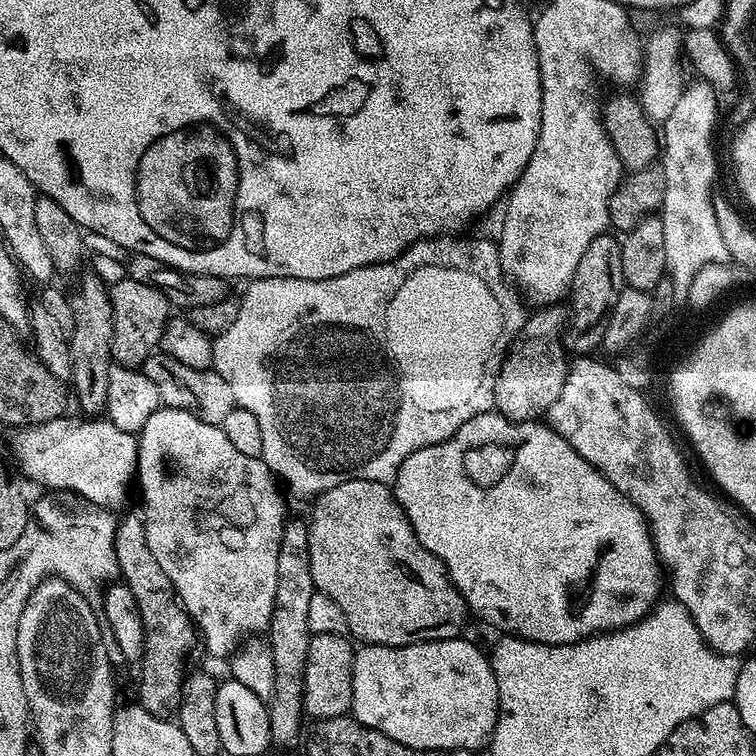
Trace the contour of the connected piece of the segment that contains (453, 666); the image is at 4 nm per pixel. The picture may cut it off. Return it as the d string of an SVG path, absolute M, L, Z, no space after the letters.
M457 638L454 640L430 640L426 644L408 644L404 648L391 648L381 644L364 644L355 649L352 658L352 706L351 715L364 728L373 728L375 732L386 734L392 740L406 745L408 748L423 750L423 748L458 748L483 749L489 743L495 730L496 719L499 718L498 685L495 682L494 670L489 657L476 649L477 645L471 640Z

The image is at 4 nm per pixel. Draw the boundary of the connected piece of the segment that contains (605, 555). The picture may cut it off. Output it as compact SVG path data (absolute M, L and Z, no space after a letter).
M495 410L471 416L448 440L426 446L422 450L414 450L414 454L410 454L406 462L402 462L396 472L394 495L397 502L404 507L418 542L422 542L422 546L426 546L430 554L444 561L448 577L462 594L469 613L493 624L500 634L540 644L578 643L588 637L616 632L638 623L656 608L661 599L662 565L656 555L656 545L652 542L648 521L640 512L639 506L629 496L623 496L602 473L580 457L554 429L549 428L547 423L507 420Z

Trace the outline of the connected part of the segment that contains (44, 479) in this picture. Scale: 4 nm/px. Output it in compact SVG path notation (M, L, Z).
M70 414L48 423L25 425L14 442L14 456L21 472L30 480L56 490L70 490L92 502L92 506L118 512L128 500L130 480L138 472L135 433L118 428L107 418L78 418Z

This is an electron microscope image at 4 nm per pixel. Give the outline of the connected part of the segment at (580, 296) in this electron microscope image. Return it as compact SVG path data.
M605 234L594 238L594 242L590 242L590 246L586 246L586 254L582 254L581 260L578 262L578 270L574 270L574 278L570 285L570 300L572 296L572 308L570 304L570 311L566 316L566 327L562 333L564 347L569 353L576 352L575 354L592 354L595 353L595 348L599 349L604 343L604 326L606 323L606 314L611 313L612 307L616 305L616 293L618 291L618 282L623 281L624 275L622 274L622 254L620 253L620 240L615 235Z

